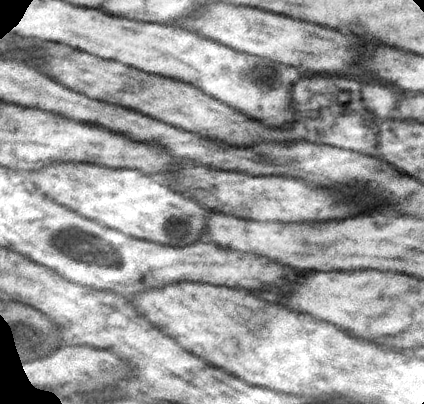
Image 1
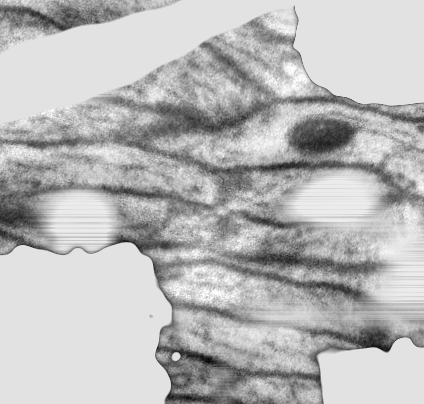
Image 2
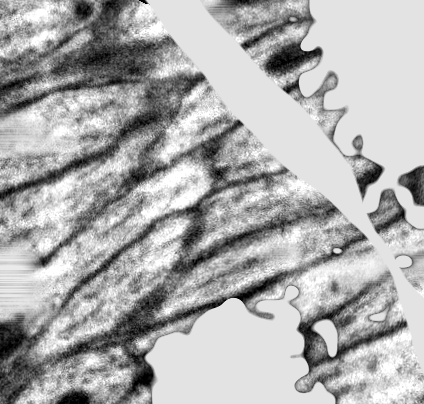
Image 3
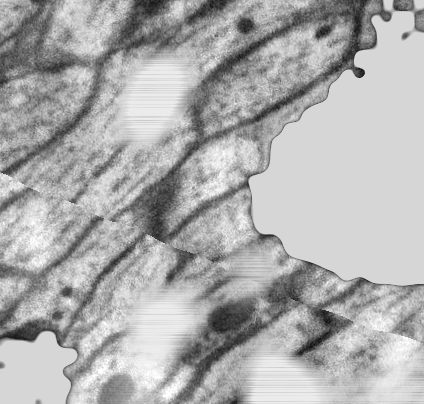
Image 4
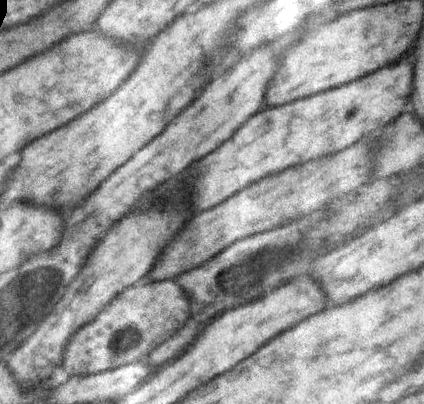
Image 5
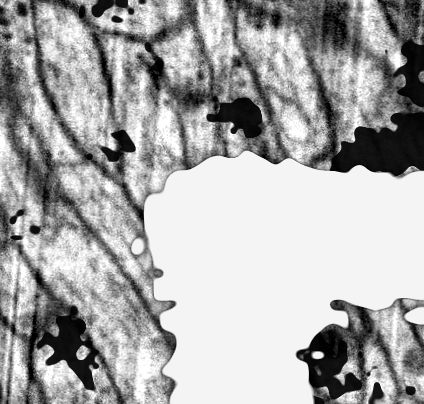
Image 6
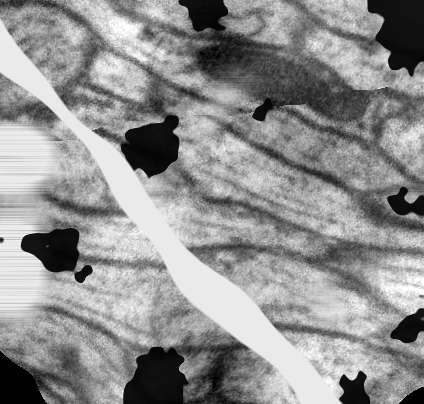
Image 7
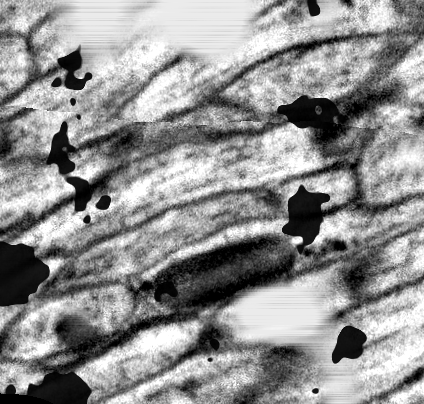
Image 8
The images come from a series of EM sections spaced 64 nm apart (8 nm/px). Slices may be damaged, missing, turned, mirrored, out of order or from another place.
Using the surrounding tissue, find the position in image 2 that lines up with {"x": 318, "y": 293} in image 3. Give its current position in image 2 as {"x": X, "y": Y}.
{"x": 231, "y": 344}

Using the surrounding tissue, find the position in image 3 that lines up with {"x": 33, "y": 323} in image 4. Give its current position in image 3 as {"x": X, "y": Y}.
{"x": 1, "y": 324}

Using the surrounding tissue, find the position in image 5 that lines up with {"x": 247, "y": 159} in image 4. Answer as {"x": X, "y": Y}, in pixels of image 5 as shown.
{"x": 301, "y": 136}

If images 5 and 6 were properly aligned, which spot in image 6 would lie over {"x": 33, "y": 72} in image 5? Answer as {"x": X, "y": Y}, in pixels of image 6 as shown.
{"x": 56, "y": 403}

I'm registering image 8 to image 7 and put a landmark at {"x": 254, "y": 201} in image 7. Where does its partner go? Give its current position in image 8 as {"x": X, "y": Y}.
{"x": 173, "y": 154}

